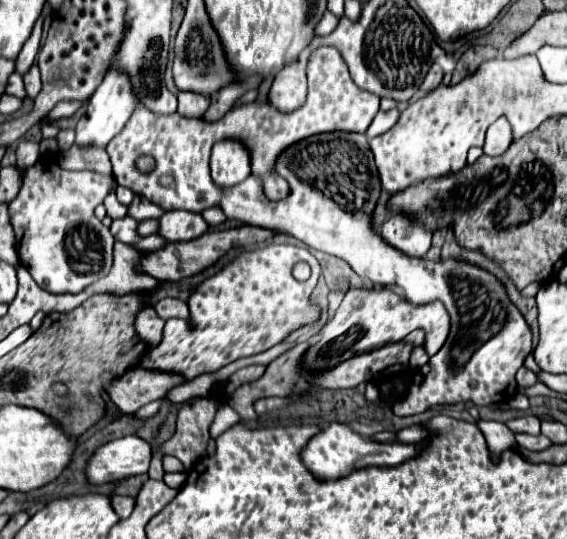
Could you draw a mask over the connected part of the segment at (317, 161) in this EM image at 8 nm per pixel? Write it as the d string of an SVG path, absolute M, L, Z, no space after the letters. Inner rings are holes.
M138 102L134 114L110 140L106 150L118 186L134 190L134 194L148 198L164 210L188 210L200 214L206 208L218 206L230 220L274 232L278 230L280 234L298 238L308 248L346 260L352 270L370 284L396 284L414 304L434 300L444 302L452 318L446 346L442 346L428 364L416 370L408 392L392 406L396 416L414 416L432 406L456 402L490 406L504 402L518 392L514 374L532 352L532 332L522 312L510 302L504 284L476 264L454 258L438 262L412 258L382 240L372 222L382 184L366 134L320 134L288 146L274 164L274 170L282 174L290 186L290 194L278 202L264 194L262 180L254 174L236 186L218 188L212 182L208 166L210 148L214 144L212 136L214 122L184 118L178 112L156 114ZM142 154L156 158L156 170L150 174L142 174L134 166L136 158Z

